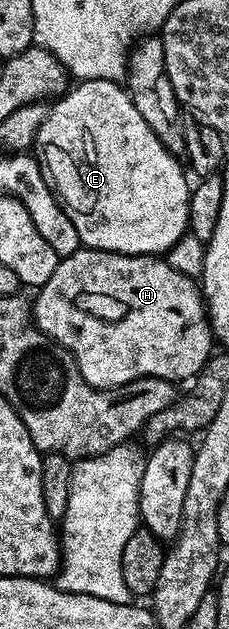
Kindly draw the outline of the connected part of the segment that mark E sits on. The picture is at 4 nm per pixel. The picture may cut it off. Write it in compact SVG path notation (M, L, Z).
M82 80L71 85L54 104L54 107L51 105L47 109L46 119L36 132L32 153L38 159L40 172L48 184L48 188L61 202L66 213L70 215L70 219L78 225L78 235L82 246L91 250L111 250L117 254L165 255L166 251L172 248L172 244L176 244L176 240L180 240L188 232L188 200L192 186L189 181L186 183L187 171L184 169L183 163L171 154L170 149L156 136L156 132L152 132L152 128L148 128L148 123L144 121L144 116L140 116L136 104L130 98L130 91L126 89L125 85L108 80Z

